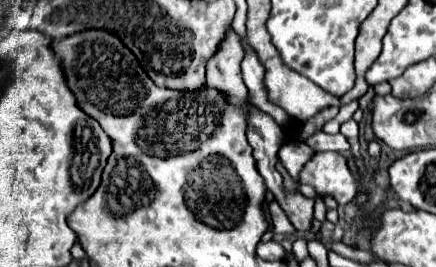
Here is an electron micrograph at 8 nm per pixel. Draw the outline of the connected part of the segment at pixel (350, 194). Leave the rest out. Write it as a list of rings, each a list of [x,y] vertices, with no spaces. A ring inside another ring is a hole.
[[[314,153],[300,171],[300,183],[312,185],[320,197],[334,197],[338,205],[356,197],[356,181],[340,153]]]

